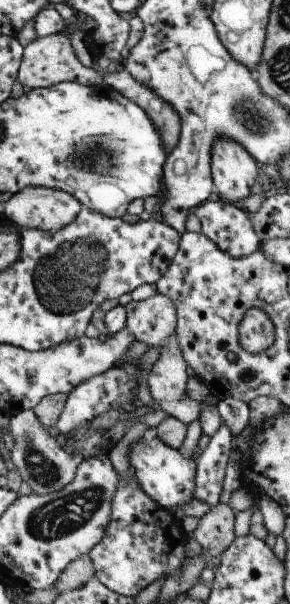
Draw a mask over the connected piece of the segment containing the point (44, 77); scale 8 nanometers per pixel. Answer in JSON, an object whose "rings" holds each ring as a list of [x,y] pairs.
{"rings":[[[61,33],[37,37],[22,48],[16,80],[21,83],[21,86],[30,88],[30,90],[50,87],[63,81],[94,86],[96,89],[103,86],[101,75],[92,68],[82,66],[77,61],[73,49],[71,49],[69,38],[61,35]]]}

